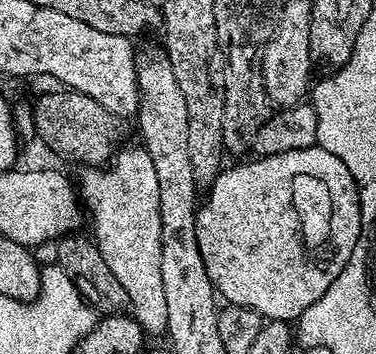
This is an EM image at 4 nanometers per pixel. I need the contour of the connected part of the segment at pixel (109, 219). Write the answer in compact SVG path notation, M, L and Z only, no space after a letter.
M126 146L124 149L118 150L114 154L111 162L104 167L85 167L81 176L76 176L75 183L79 188L79 198L87 208L87 215L93 218L92 238L95 240L99 253L103 253L103 261L107 261L107 266L111 268L111 273L115 273L119 285L123 285L123 289L127 289L127 297L129 298L129 307L131 314L136 319L137 324L145 330L146 336L153 335L164 336L168 332L169 325L167 323L167 296L163 293L163 249L161 248L161 218L159 217L159 173L155 173L155 165L151 161L151 157L146 153L144 146L137 147Z

